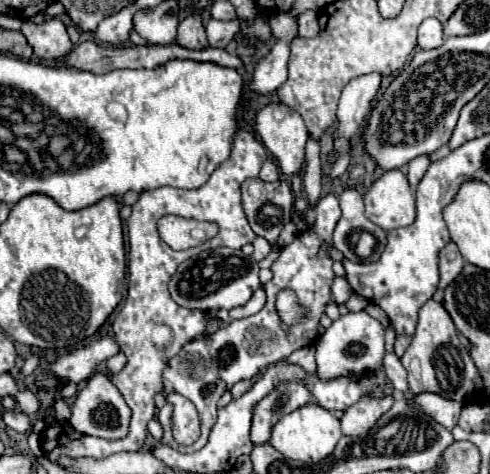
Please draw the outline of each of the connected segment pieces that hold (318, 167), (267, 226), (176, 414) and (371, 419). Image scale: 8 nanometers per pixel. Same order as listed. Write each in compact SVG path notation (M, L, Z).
M310 137L306 143L306 171L304 171L304 191L310 201L310 209L306 211L306 221L308 225L314 223L314 203L320 197L322 185L320 185L320 173L322 173L322 163L320 163L320 139Z
M260 177L246 179L240 187L242 207L252 231L270 245L278 241L282 227L292 221L294 193L288 181L264 183Z
M178 393L166 395L172 404L172 435L181 445L192 445L200 436L200 420L196 407Z
M364 395L364 399L360 399L358 403L354 403L352 407L348 407L344 411L342 421L342 433L350 435L350 437L364 437L368 435L368 431L376 425L376 421L388 411L388 407L392 407L394 403L394 395L382 395L382 397L374 397L374 395Z

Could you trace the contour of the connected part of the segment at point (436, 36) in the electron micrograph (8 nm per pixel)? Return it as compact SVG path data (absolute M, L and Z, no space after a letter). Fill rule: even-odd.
M430 17L418 27L418 47L420 49L436 49L442 45L442 41L444 41L444 33L442 33L442 23L438 19Z

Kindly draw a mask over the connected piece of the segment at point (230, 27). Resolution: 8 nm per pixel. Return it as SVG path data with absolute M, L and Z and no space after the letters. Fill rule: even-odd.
M210 19L206 25L206 37L208 37L208 45L210 47L220 47L224 49L228 45L228 41L234 39L234 35L240 33L240 21L216 21Z

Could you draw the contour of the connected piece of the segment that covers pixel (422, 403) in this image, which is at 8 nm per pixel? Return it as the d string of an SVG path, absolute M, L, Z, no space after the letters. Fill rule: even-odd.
M424 391L424 395L412 395L408 399L408 403L416 403L420 407L420 411L424 411L428 417L436 419L448 431L458 423L458 413L462 409L462 403L444 399L440 395L432 395L430 391Z

